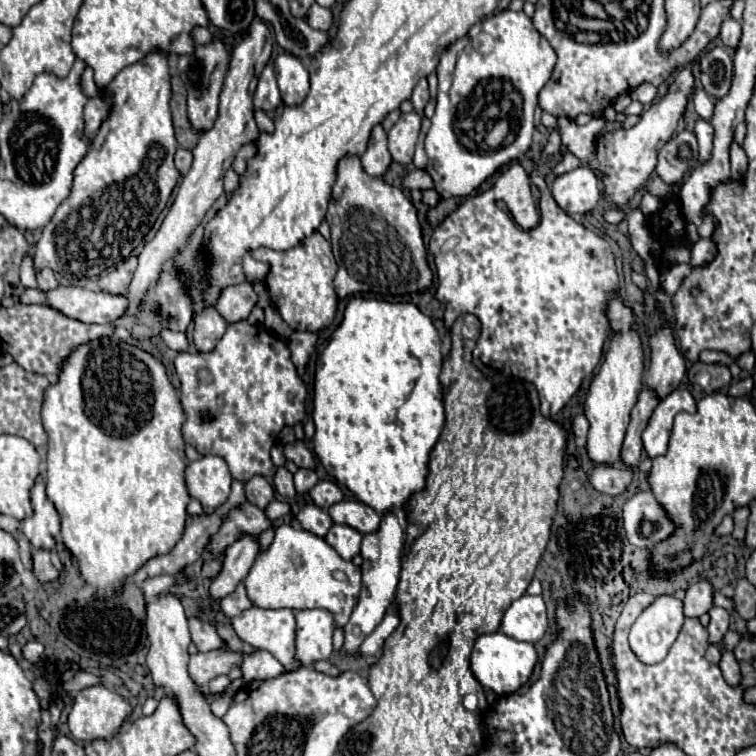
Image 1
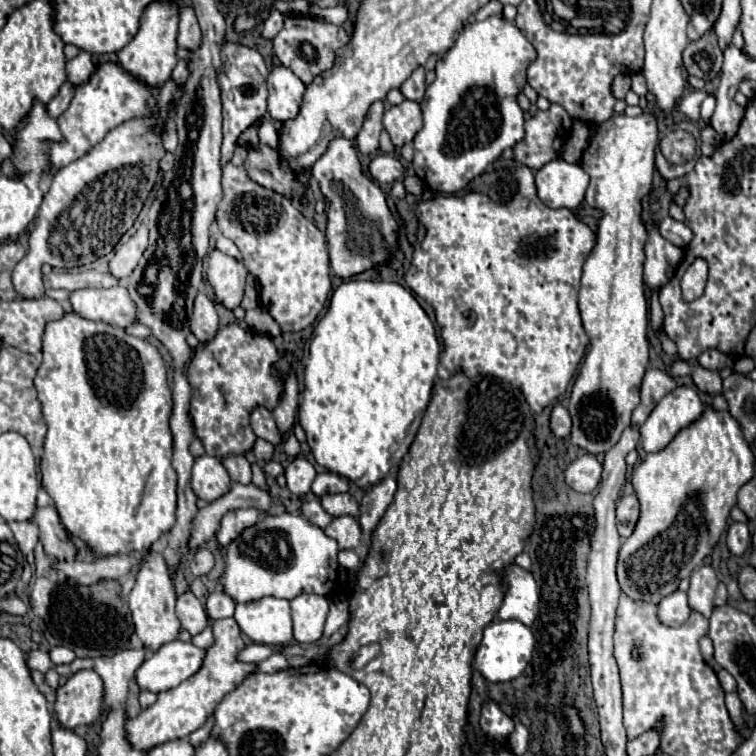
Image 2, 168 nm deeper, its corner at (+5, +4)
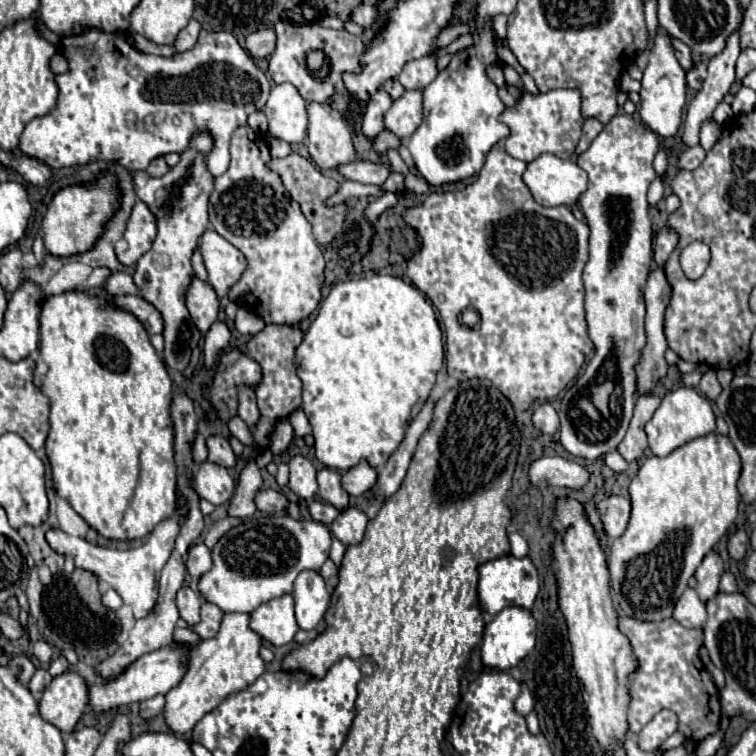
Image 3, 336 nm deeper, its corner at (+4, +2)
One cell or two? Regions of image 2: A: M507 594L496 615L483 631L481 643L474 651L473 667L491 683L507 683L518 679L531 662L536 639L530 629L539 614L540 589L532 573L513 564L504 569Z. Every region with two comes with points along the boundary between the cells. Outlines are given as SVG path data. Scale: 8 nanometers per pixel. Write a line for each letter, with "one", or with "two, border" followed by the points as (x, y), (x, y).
A: two, border (497, 619), (513, 619), (523, 622), (529, 627)

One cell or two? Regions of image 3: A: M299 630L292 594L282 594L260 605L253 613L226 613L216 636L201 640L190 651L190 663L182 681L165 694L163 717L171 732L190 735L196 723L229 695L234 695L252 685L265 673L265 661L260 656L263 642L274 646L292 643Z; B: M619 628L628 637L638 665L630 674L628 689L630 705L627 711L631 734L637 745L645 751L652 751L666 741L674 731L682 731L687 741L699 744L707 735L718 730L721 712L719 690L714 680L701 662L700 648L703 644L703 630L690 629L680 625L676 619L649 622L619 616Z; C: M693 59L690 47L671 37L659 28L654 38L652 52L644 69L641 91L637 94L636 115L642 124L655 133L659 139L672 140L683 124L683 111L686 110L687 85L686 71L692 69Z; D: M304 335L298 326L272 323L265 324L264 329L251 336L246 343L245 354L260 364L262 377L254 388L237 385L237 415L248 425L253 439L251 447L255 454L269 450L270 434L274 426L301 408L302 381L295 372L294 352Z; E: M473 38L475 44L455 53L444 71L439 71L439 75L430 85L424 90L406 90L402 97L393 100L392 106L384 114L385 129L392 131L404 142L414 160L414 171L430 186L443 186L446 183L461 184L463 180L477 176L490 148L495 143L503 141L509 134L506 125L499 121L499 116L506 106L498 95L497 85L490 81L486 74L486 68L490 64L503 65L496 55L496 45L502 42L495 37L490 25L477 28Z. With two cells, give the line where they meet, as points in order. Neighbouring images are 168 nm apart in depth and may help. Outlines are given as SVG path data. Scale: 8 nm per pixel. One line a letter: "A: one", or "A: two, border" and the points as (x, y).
A: two, border (250, 613), (249, 626), (263, 641)
B: two, border (678, 729), (678, 719), (675, 714), (670, 709), (663, 708), (634, 735)
C: two, border (671, 37), (669, 39), (670, 47), (677, 63), (685, 71)
D: two, border (253, 388), (259, 416), (258, 420), (249, 428)
E: two, border (423, 90), (421, 123), (404, 143)

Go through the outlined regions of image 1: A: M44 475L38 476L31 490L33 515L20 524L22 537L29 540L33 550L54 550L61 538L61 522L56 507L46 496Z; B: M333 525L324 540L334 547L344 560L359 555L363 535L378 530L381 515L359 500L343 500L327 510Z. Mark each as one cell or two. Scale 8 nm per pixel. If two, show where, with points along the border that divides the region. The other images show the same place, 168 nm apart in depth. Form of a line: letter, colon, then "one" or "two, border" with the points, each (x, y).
A: one
B: two, border (333, 524), (349, 524), (363, 534)

